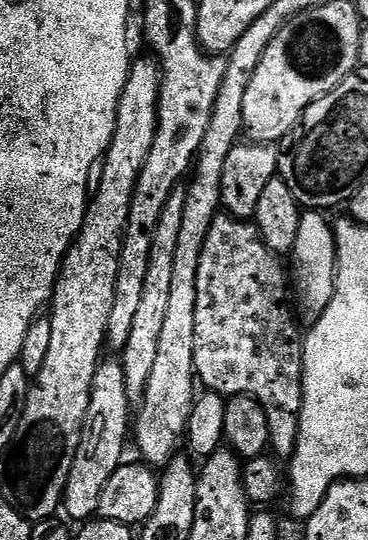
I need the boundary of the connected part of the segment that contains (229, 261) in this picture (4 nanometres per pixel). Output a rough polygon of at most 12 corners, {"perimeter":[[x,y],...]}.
{"perimeter":[[218,214],[198,262],[194,371],[254,397],[291,461],[304,341],[255,223]]}

